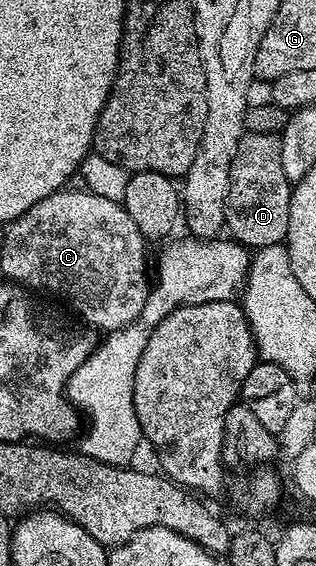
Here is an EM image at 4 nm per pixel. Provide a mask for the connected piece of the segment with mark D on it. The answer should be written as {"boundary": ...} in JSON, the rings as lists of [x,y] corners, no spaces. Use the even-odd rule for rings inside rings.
{"boundary":[[[245,131],[230,166],[230,186],[224,199],[224,223],[231,239],[249,250],[283,245],[290,226],[293,185],[282,171],[282,146],[277,134]]]}

